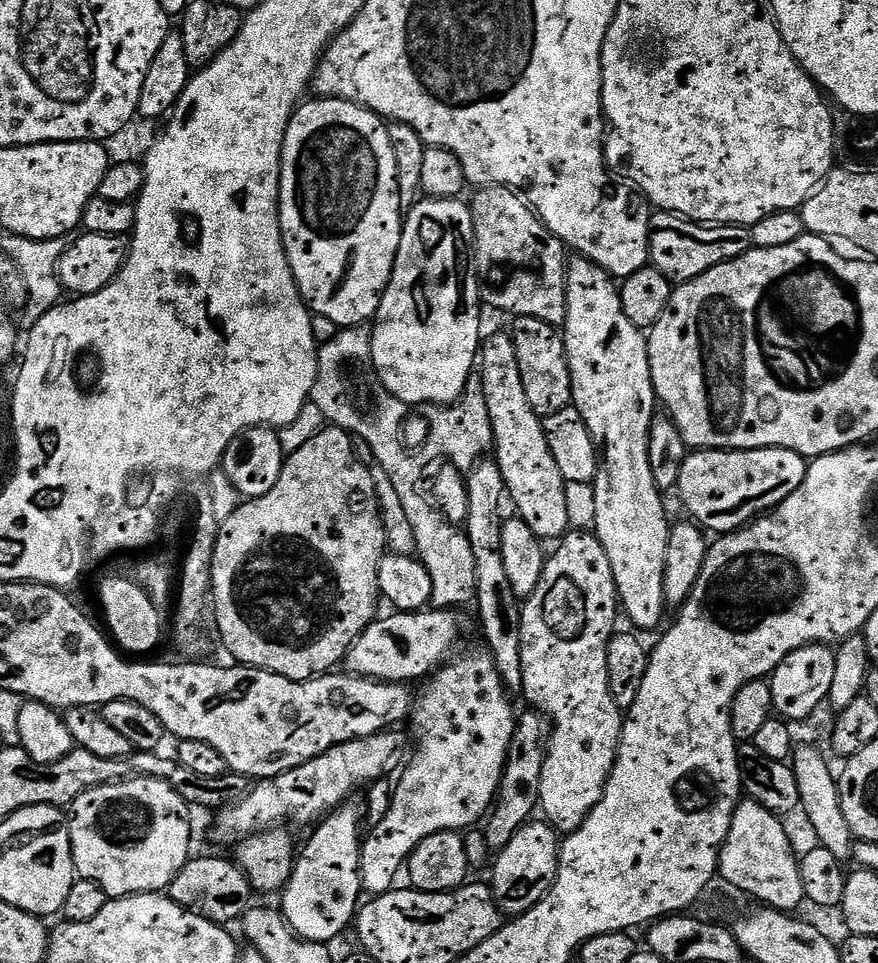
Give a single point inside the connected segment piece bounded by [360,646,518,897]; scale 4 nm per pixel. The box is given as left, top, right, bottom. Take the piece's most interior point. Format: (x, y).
(464, 724)

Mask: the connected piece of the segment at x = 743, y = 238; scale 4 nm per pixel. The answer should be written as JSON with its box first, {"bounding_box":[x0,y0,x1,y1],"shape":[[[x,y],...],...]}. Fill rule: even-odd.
{"bounding_box":[648,218,752,285],"shape":[[[664,218],[661,224],[659,221],[658,226],[653,227],[648,237],[651,263],[673,285],[685,284],[722,262],[744,256],[751,249],[752,233],[739,224],[709,226],[683,218]]]}

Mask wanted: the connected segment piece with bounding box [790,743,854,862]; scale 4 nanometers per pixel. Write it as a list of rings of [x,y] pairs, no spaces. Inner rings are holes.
[[[797,743],[790,761],[794,770],[794,778],[798,778],[798,794],[800,795],[799,811],[804,812],[812,832],[816,835],[815,843],[819,847],[830,850],[834,858],[842,862],[847,861],[852,855],[854,837],[850,830],[850,822],[846,822],[846,814],[842,814],[840,801],[840,786],[837,777],[832,776],[832,768],[828,760],[816,748],[808,744]]]

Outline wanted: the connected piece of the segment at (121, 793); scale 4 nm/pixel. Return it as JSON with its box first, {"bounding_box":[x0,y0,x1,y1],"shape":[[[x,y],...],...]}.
{"bounding_box":[66,776,192,898],"shape":[[[139,776],[86,790],[66,812],[77,877],[94,882],[110,898],[138,896],[142,892],[163,893],[190,859],[192,820],[188,812],[189,804],[165,780],[158,778]]]}

